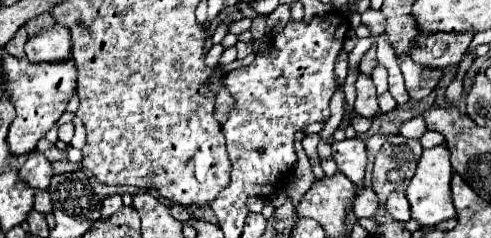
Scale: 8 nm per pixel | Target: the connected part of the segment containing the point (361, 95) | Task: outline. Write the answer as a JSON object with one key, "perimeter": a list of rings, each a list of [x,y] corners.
{"perimeter":[[[359,74],[355,88],[357,88],[355,112],[359,116],[365,116],[365,118],[375,118],[377,112],[379,112],[379,106],[377,106],[377,92],[375,92],[373,80],[365,74]]]}

